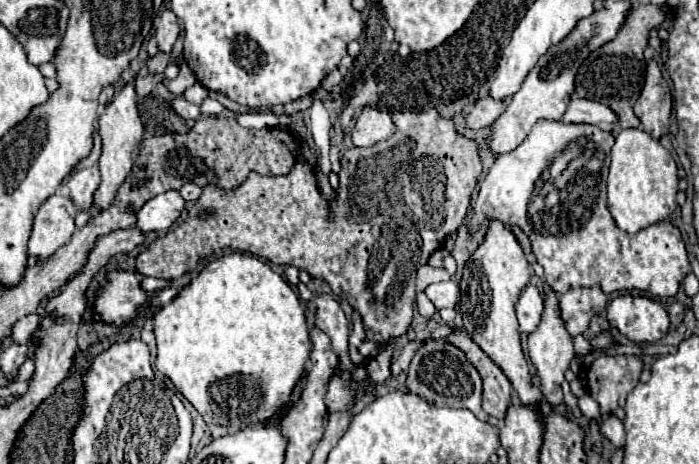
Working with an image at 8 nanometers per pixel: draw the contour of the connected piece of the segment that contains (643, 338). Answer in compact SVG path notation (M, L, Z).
M626 294L610 302L608 322L634 342L656 342L668 332L670 316L660 302Z

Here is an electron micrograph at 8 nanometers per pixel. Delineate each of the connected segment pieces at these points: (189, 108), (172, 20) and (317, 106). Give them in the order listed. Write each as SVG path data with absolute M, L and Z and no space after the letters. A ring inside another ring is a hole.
M176 96L172 102L172 108L178 112L178 116L182 116L184 120L196 120L200 116L200 108L192 102L188 102L184 96Z
M164 10L162 18L160 18L160 24L156 28L156 40L158 40L158 48L162 52L170 52L176 38L180 34L180 26L178 26L178 18L172 10Z
M314 100L312 108L310 108L310 130L312 130L312 138L316 148L320 150L320 168L323 174L329 176L332 171L331 163L329 160L330 150L330 120L328 120L328 112L322 106L320 100Z

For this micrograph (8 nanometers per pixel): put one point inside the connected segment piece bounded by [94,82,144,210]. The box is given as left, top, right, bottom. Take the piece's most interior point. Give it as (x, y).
(121, 129)

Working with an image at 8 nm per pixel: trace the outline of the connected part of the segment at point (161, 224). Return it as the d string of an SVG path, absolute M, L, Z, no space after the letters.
M178 190L162 192L152 200L148 200L138 212L138 228L142 232L168 230L178 220L184 206L186 206L186 200L180 196Z

